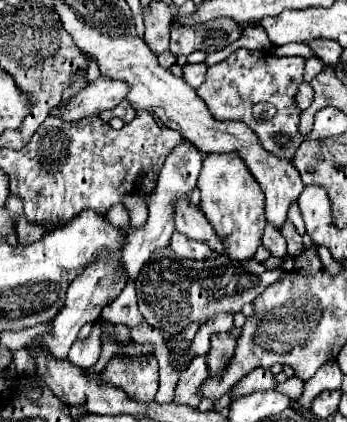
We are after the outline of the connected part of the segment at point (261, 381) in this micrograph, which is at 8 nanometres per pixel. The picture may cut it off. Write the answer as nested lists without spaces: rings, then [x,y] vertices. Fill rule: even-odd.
[[[255,368],[253,372],[249,372],[243,380],[239,380],[235,386],[233,386],[233,400],[239,398],[239,396],[245,396],[245,394],[251,394],[255,390],[275,390],[277,388],[277,382],[275,382],[275,376],[271,374],[269,368]]]

